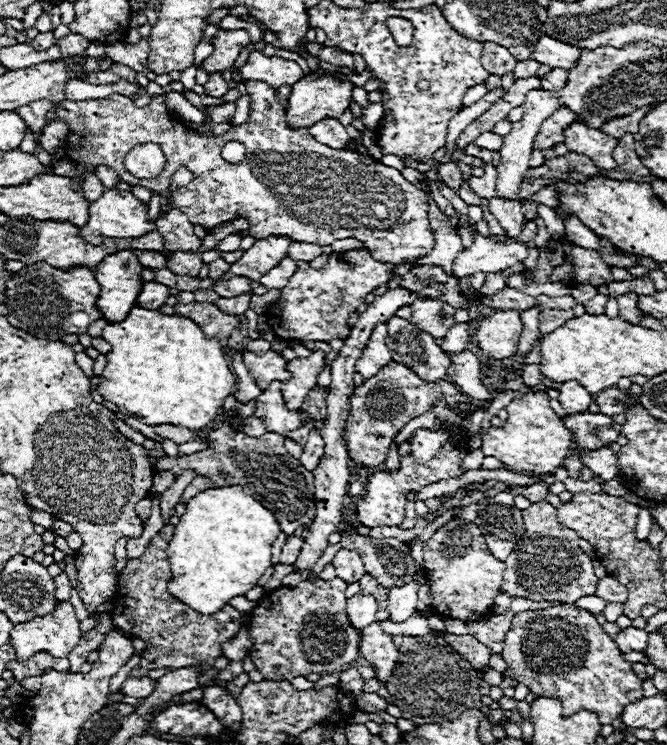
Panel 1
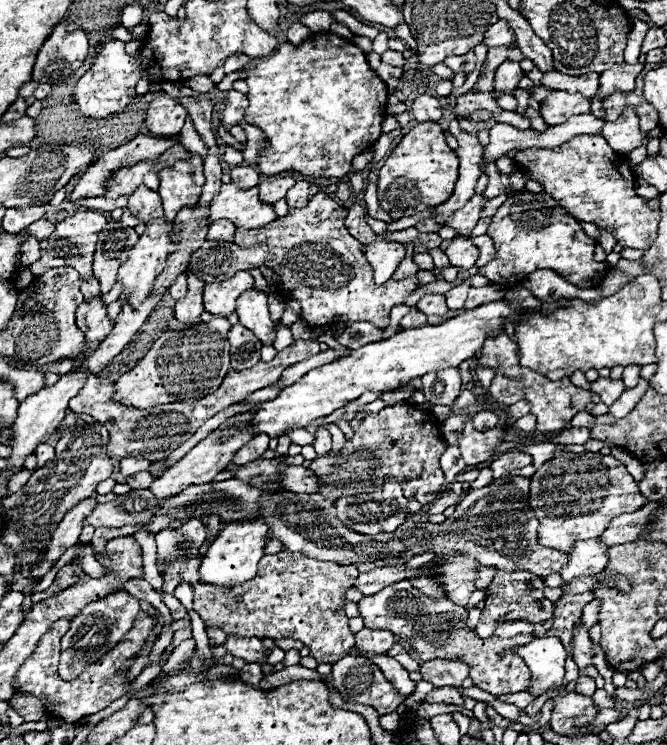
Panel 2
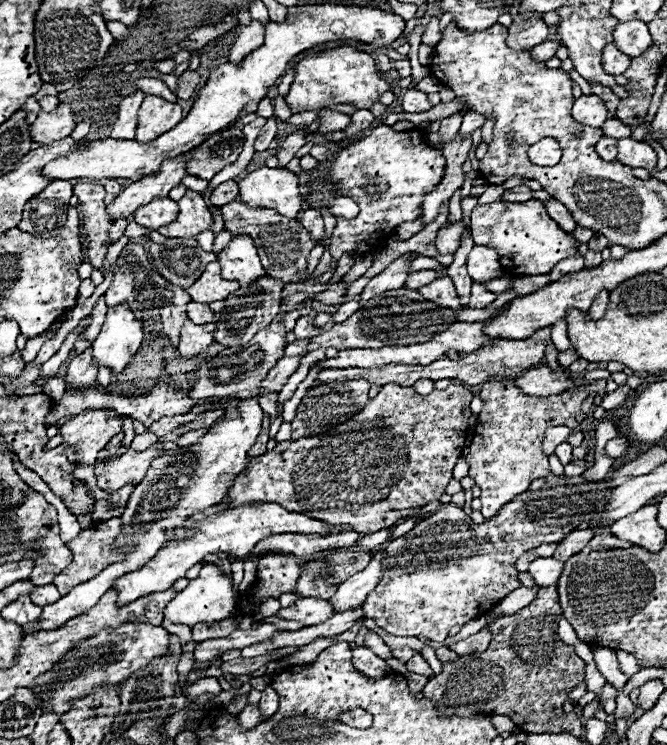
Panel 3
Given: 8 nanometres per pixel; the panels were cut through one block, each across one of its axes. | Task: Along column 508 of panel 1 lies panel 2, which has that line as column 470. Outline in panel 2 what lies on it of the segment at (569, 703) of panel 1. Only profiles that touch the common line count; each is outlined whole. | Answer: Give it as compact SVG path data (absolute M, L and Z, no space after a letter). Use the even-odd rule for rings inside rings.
M408 580L390 584L382 592L362 598L358 602L358 610L364 618L366 628L386 628L398 638L410 640L410 646L424 662L436 658L454 658L466 662L470 666L470 678L474 686L494 696L524 692L530 686L532 674L526 668L524 660L514 652L514 646L528 644L534 638L534 626L526 620L508 620L500 624L496 628L496 634L492 634L490 638L478 638L478 634L468 628L468 612L462 606L454 604L448 598L434 600L414 588Z

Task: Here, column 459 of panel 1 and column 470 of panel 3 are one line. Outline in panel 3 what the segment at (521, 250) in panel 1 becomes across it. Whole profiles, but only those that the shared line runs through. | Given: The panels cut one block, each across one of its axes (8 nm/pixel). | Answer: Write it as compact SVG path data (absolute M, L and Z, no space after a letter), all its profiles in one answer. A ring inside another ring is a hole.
M474 246L468 256L468 274L476 282L496 280L502 274L502 266L498 262L498 252L490 246Z

